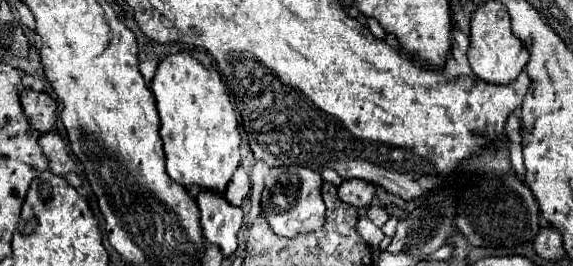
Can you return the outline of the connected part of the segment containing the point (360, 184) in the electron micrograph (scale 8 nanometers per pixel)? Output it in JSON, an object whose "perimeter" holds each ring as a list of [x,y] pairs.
{"perimeter":[[[343,180],[339,186],[339,198],[347,204],[355,204],[357,208],[363,208],[373,202],[375,198],[375,184],[367,184],[365,180]]]}

